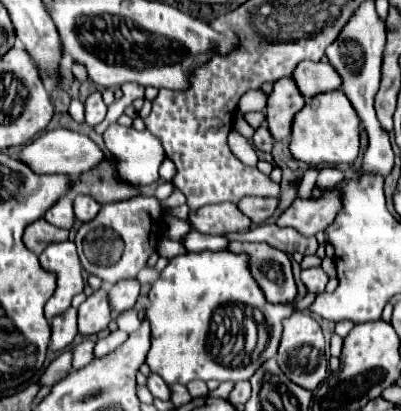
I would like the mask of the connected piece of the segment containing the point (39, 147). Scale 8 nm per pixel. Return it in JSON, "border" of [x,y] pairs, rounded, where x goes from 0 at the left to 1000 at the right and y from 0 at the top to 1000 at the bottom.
{"border":[[[142,311],[127,321],[102,321],[77,350],[62,350],[42,384],[57,389],[87,423],[167,423],[177,433],[192,433],[202,418],[247,399],[257,389],[257,370],[217,331]]]}

